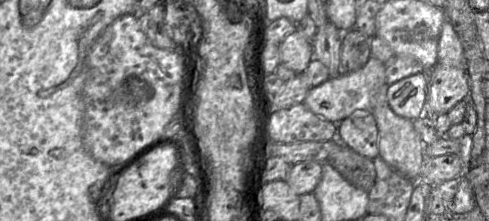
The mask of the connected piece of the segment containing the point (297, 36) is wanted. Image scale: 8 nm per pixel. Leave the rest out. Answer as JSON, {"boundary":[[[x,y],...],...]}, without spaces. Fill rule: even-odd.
{"boundary":[[[297,30],[280,43],[280,63],[295,73],[303,73],[313,58],[312,43]]]}

